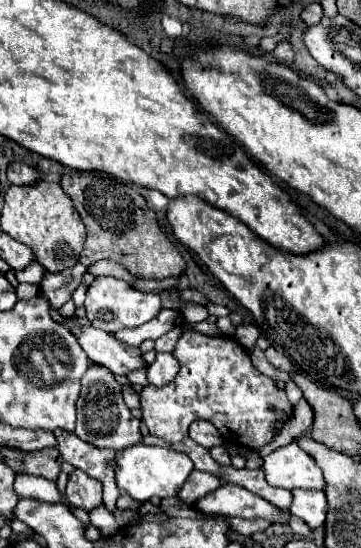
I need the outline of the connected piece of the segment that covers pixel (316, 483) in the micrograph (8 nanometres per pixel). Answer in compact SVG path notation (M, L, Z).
M298 443L278 447L270 455L262 457L262 471L272 487L284 489L320 489L324 491L324 477L316 461Z

